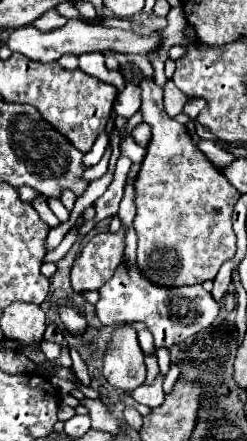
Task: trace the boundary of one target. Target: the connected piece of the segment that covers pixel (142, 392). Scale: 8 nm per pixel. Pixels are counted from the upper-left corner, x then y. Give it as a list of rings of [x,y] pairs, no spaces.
[[[160,372],[153,384],[139,386],[132,392],[132,397],[137,402],[150,406],[151,408],[160,406],[165,398],[165,392],[163,390],[164,378],[164,375]]]

